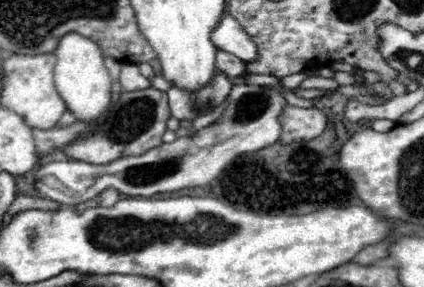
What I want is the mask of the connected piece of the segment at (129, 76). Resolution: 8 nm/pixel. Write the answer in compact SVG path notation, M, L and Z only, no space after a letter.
M124 62L120 72L120 86L124 90L144 90L144 88L150 88L150 80L140 74L138 64Z

